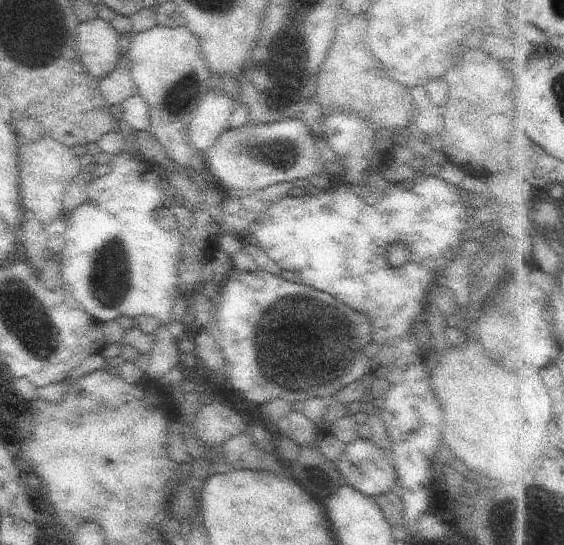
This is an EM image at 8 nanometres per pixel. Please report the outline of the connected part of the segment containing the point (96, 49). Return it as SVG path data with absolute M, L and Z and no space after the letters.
M99 16L79 23L76 38L79 57L86 69L99 80L114 71L118 65L122 54L119 40L119 33L114 29L114 26Z

